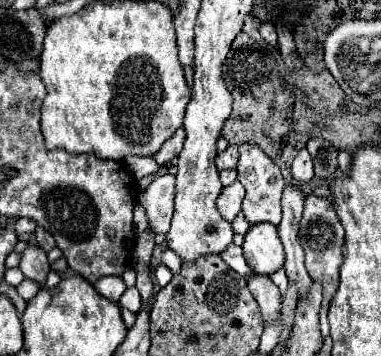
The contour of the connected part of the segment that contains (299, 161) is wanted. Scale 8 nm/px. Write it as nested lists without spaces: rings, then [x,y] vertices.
[[[307,148],[299,150],[297,158],[293,160],[291,164],[291,176],[299,182],[299,184],[305,184],[313,178],[313,160],[311,160],[311,154],[307,152]]]

